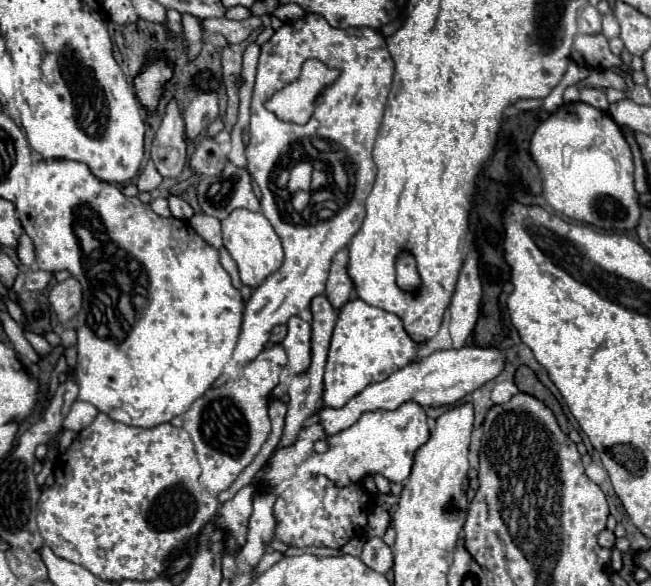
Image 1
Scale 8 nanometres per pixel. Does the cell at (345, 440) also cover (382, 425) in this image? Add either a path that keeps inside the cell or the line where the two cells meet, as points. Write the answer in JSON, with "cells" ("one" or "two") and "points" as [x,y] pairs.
{"cells":"one","points":[[364,433]]}

